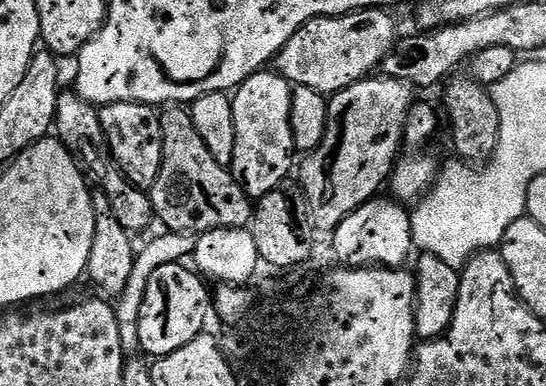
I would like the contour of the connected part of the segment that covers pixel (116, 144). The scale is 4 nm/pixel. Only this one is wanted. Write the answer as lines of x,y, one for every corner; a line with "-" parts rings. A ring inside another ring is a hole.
114,103
100,109
102,131
108,140
108,151
113,162
124,173
124,178
138,188
148,191
158,179
162,167
162,127
161,114
151,105
138,103

